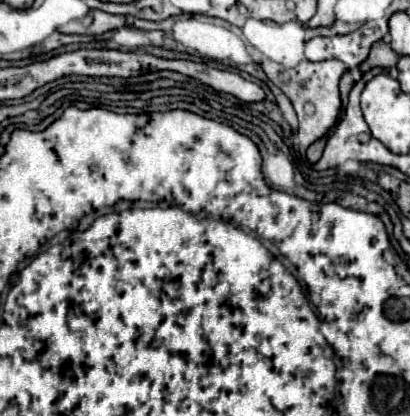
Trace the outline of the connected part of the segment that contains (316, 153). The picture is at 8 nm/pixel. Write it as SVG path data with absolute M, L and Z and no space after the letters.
M326 137L320 139L320 141L316 141L316 143L312 143L312 145L308 147L308 161L310 161L310 163L316 163L316 161L322 157L324 147L326 147Z

